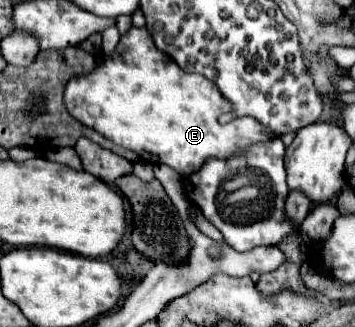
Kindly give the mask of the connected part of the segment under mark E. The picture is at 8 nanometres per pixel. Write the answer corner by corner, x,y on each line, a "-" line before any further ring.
135,26
121,36
115,52
99,54
95,58
95,68
89,74
69,78
65,86
65,108
75,120
97,130
111,142
133,150
135,154
139,154
139,158
151,164
167,164
181,176
197,172
207,158
229,158
245,146
269,140
273,136
271,130
265,130
251,116
235,118
227,124
221,124
219,116
229,112
231,106
229,102
225,102
225,98
221,98
217,86
213,86
213,82
209,82
201,74
185,74
185,70
181,70
173,62
173,58
157,50
147,28

